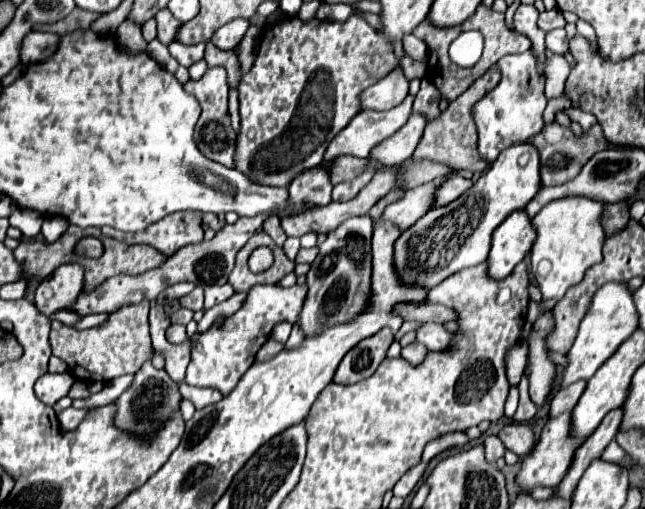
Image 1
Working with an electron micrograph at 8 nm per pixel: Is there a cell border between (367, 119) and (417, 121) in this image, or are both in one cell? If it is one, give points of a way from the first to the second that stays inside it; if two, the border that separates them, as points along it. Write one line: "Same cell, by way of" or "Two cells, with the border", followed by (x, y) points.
Two cells, with the border (370, 157), (371, 151), (378, 147), (378, 144), (381, 144), (386, 138), (393, 136), (406, 124), (413, 111)

